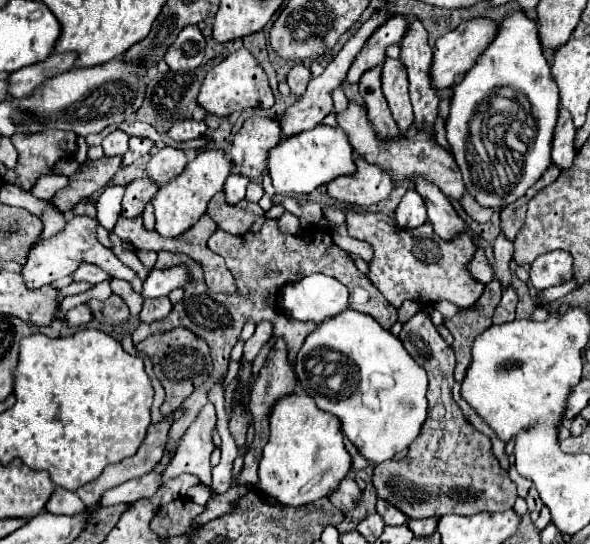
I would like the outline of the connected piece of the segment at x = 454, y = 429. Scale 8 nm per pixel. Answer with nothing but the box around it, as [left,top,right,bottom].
[373,312,517,518]

